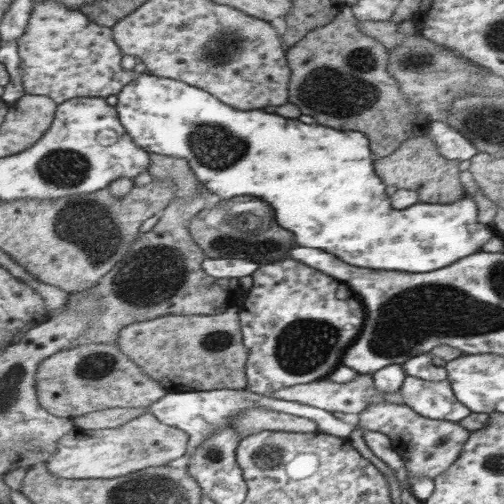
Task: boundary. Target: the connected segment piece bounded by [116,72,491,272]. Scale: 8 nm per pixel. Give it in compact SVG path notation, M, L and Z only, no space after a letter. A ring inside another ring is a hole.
M150 72L140 74L137 80L123 87L117 97L120 119L139 148L148 153L189 160L200 182L223 198L249 194L267 200L277 210L279 224L295 234L300 246L323 248L325 252L347 260L347 264L371 270L429 272L463 256L473 255L491 238L487 227L481 226L479 220L475 222L478 205L469 195L449 204L417 202L408 207L409 212L389 206L389 198L383 192L383 180L371 164L369 142L361 132L339 132L329 126L311 126L263 110L237 110L205 89L180 80L153 76Z

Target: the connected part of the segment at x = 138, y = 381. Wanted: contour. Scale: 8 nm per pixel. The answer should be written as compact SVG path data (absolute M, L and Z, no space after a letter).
M81 344L49 356L39 366L38 397L55 416L74 418L109 407L147 408L167 396L165 386L147 375L120 345Z

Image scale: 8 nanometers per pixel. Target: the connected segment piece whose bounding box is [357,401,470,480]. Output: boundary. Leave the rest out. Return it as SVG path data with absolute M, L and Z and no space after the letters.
M373 402L358 413L358 426L364 430L379 432L390 440L390 447L403 459L404 474L433 478L443 474L457 460L470 430L455 421L433 420L419 416L414 409L399 402Z

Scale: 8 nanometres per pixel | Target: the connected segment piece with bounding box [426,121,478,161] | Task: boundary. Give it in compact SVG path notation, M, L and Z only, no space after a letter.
M430 121L427 136L438 146L438 152L447 160L469 160L478 150L470 140L444 121Z

